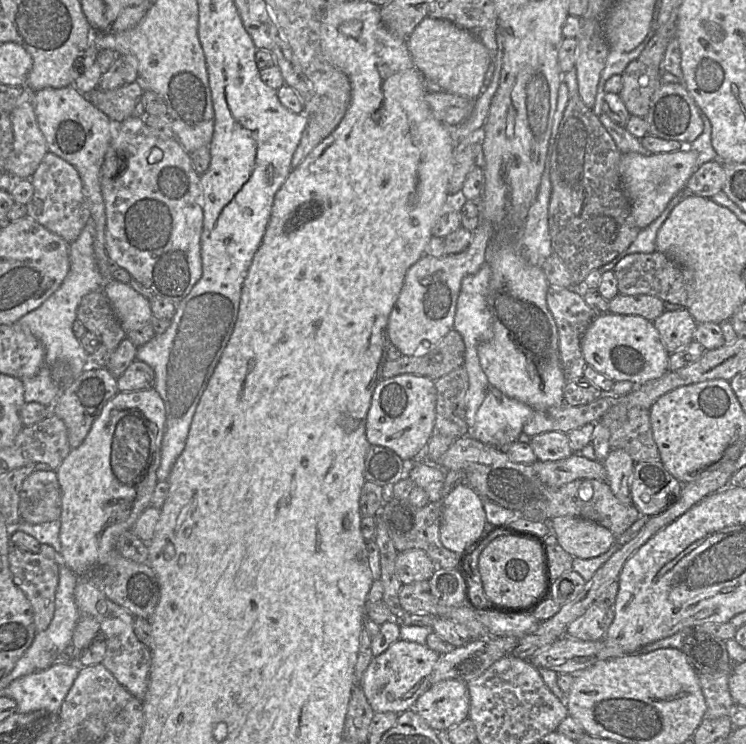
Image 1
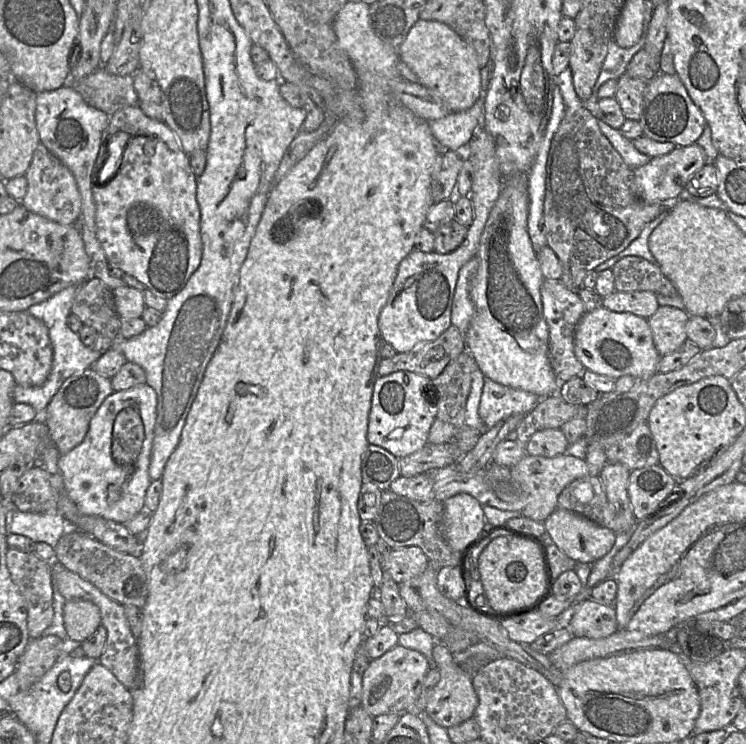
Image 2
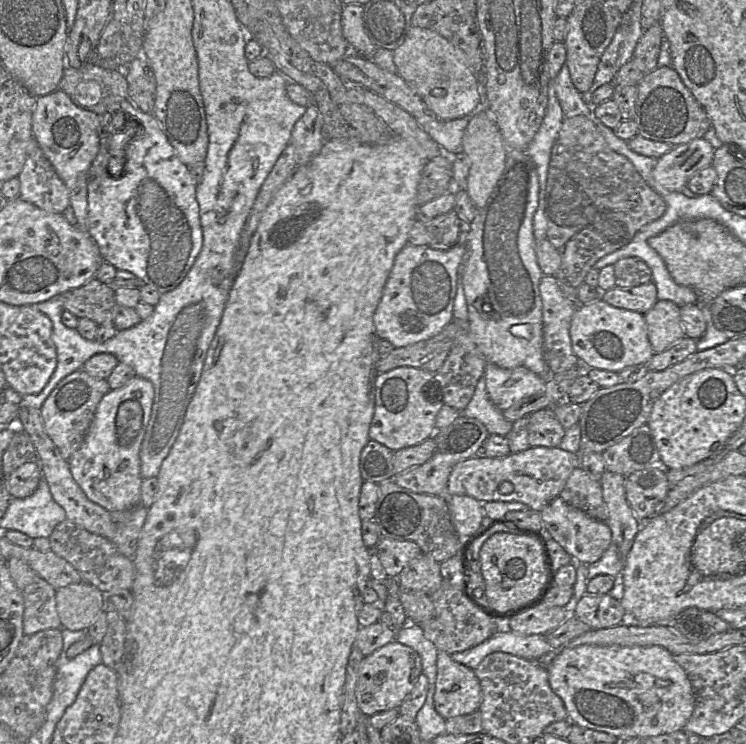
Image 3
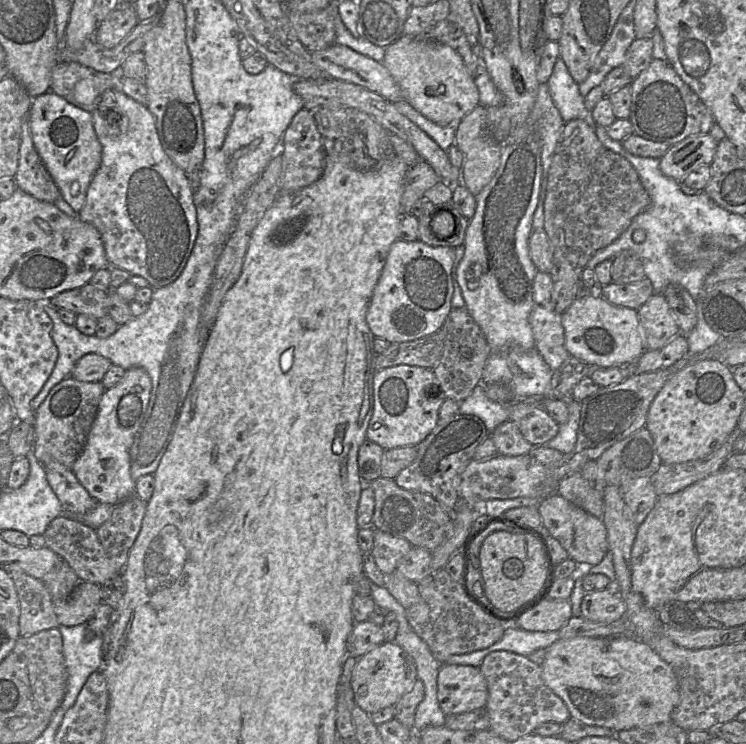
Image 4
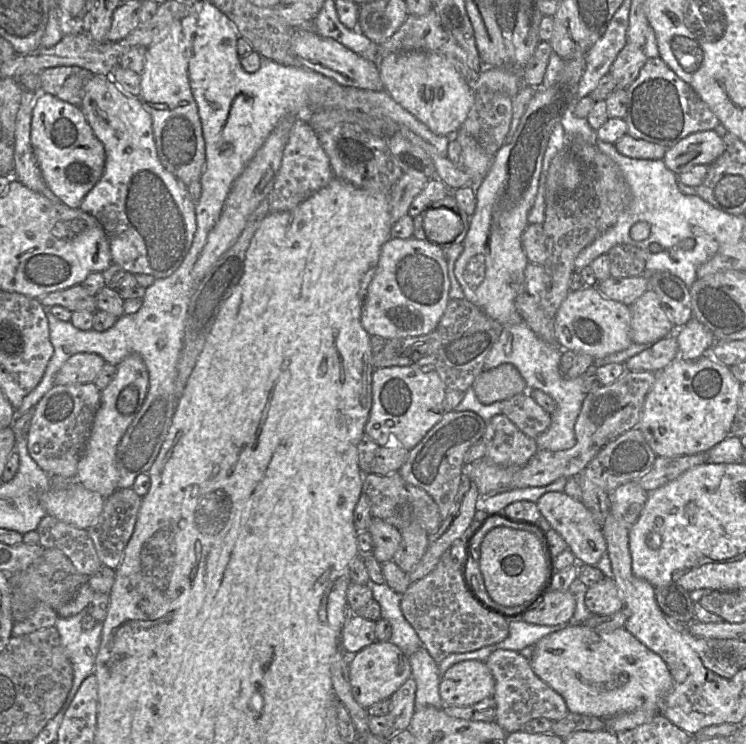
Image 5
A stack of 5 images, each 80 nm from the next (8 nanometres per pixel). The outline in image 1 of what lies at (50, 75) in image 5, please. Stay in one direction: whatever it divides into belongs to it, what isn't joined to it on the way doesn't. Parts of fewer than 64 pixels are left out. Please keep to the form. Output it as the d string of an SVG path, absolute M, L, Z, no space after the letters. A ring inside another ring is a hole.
M134 81L112 90L102 90L97 87L87 97L110 120L121 122L134 116L142 117L143 92L141 85Z

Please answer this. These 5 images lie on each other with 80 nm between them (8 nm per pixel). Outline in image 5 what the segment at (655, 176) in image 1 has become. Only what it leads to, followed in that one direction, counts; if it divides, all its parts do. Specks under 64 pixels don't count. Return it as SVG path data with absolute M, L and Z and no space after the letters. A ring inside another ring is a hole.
M714 129L691 133L667 149L663 161L666 167L679 175L695 165L709 165L724 151L723 137Z

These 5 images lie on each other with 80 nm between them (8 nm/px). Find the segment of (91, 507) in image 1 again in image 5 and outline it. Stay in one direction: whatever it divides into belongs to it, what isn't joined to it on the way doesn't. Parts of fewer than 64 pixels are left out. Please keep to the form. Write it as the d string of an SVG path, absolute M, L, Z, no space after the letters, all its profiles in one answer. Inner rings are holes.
M138 354L125 357L117 366L112 381L101 391L100 406L95 414L84 456L78 464L76 480L85 488L107 498L118 490L119 472L116 466L117 446L138 414L148 391L149 374Z

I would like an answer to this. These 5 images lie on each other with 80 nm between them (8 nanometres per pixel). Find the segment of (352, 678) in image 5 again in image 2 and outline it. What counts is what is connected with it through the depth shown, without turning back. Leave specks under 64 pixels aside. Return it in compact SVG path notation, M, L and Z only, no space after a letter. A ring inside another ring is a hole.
M395 645L379 658L372 659L362 677L361 704L371 717L381 714L400 714L412 711L422 690L424 678L431 664L420 652Z

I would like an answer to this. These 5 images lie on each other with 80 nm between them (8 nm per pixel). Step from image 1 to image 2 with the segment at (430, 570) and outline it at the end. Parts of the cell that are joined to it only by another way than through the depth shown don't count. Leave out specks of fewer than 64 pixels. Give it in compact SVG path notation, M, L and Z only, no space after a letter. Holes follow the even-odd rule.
M417 546L393 548L383 555L383 569L387 570L397 583L420 575L429 566L429 559Z

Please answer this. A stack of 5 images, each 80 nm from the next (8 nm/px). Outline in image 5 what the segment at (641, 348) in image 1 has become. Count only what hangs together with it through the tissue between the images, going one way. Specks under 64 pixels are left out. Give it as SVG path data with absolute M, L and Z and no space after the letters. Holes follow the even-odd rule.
M597 286L570 291L557 311L554 324L558 345L563 350L586 353L595 360L624 350L633 343L630 307L603 296Z

